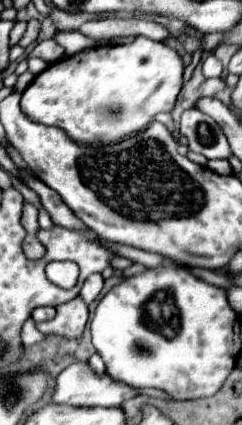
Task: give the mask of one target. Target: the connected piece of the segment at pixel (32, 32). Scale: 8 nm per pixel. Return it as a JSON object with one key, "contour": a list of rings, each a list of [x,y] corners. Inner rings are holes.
{"contour":[[[30,19],[30,21],[28,21],[28,29],[26,29],[26,33],[24,33],[24,37],[20,39],[18,45],[28,47],[28,45],[38,37],[38,31],[40,31],[40,21],[38,21],[38,19]]]}

